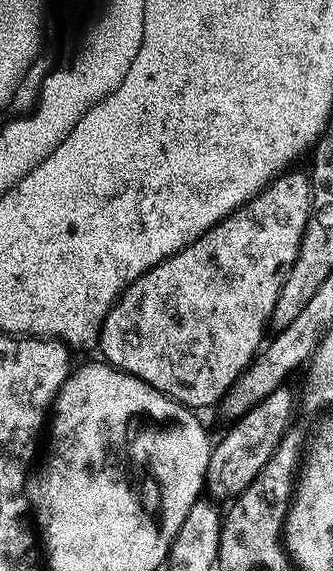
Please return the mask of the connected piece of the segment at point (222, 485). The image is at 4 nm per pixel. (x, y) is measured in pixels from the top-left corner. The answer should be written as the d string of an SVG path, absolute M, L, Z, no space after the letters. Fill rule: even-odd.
M281 387L270 393L252 410L246 412L229 427L230 431L211 448L206 468L205 492L215 502L238 499L242 492L258 477L283 437L292 415L292 397Z

